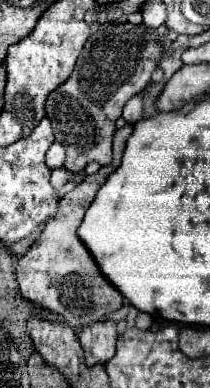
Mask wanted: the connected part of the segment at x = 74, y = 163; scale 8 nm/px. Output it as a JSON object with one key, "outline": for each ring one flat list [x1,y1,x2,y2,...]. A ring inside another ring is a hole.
{"outline":[[121,23,87,39,71,77,51,91,45,101,55,139,67,149,65,169,83,171,91,161,99,165,109,165,113,161,111,141,117,119,125,103,151,83,151,75,161,65,163,53,159,39,145,25]]}

